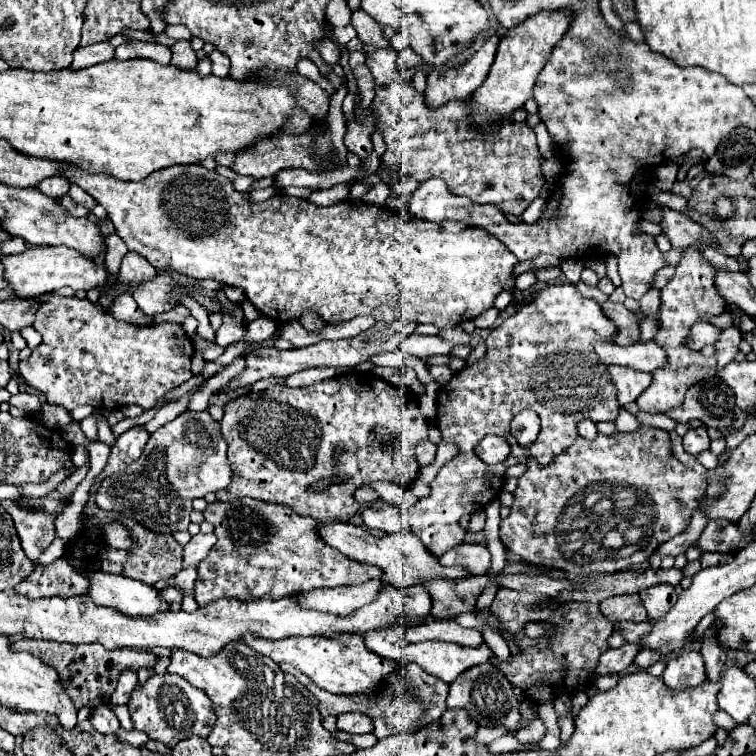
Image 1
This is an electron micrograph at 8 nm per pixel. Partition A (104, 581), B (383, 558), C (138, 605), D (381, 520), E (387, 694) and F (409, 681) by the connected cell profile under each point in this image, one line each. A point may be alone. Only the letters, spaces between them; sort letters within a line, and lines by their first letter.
A C
B
D
E F

